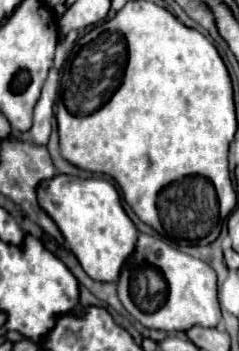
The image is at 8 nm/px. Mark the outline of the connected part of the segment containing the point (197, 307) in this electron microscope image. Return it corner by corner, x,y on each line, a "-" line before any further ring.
139,235
135,251
117,279
117,293
131,317
147,329
187,331
193,325
217,327
221,323
215,271
205,261
181,253
153,235

